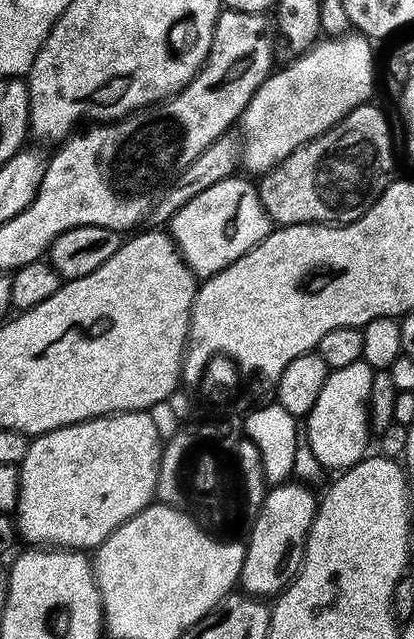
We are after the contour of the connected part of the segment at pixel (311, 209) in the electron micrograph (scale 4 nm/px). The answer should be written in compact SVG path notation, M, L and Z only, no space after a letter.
M367 102L360 105L358 108L351 108L348 115L339 122L339 124L333 124L324 134L320 134L315 140L309 140L303 148L297 148L295 152L288 158L284 158L284 162L280 162L276 167L271 168L269 172L265 173L261 177L262 181L257 181L256 187L258 190L258 197L260 202L264 206L264 210L268 213L271 221L275 225L285 226L288 224L350 224L356 218L360 218L366 213L368 208L371 208L374 204L374 199L381 194L381 192L388 187L392 182L394 172L394 144L390 141L390 124L386 121L386 116L380 109L374 105L374 102Z

